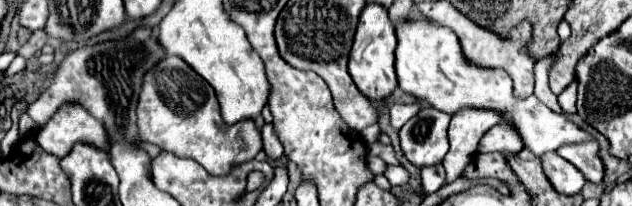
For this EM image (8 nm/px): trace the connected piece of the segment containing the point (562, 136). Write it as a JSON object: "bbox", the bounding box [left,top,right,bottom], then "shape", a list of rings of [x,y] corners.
{"bbox":[396,18,592,156],"shape":[[[408,18],[396,22],[396,36],[396,74],[402,92],[422,98],[424,102],[446,114],[456,114],[462,108],[494,110],[502,116],[502,122],[516,128],[524,142],[524,148],[528,148],[536,156],[554,152],[566,142],[582,142],[592,138],[574,122],[544,106],[534,94],[528,98],[516,98],[512,80],[502,68],[482,68],[478,64],[472,64],[466,58],[458,36],[450,28],[430,22],[428,18]]]}

